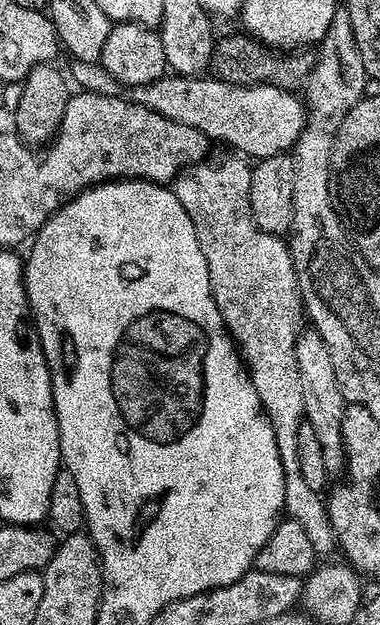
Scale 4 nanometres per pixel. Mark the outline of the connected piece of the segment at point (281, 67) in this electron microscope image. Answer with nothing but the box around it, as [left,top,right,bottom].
[212,31,316,94]

